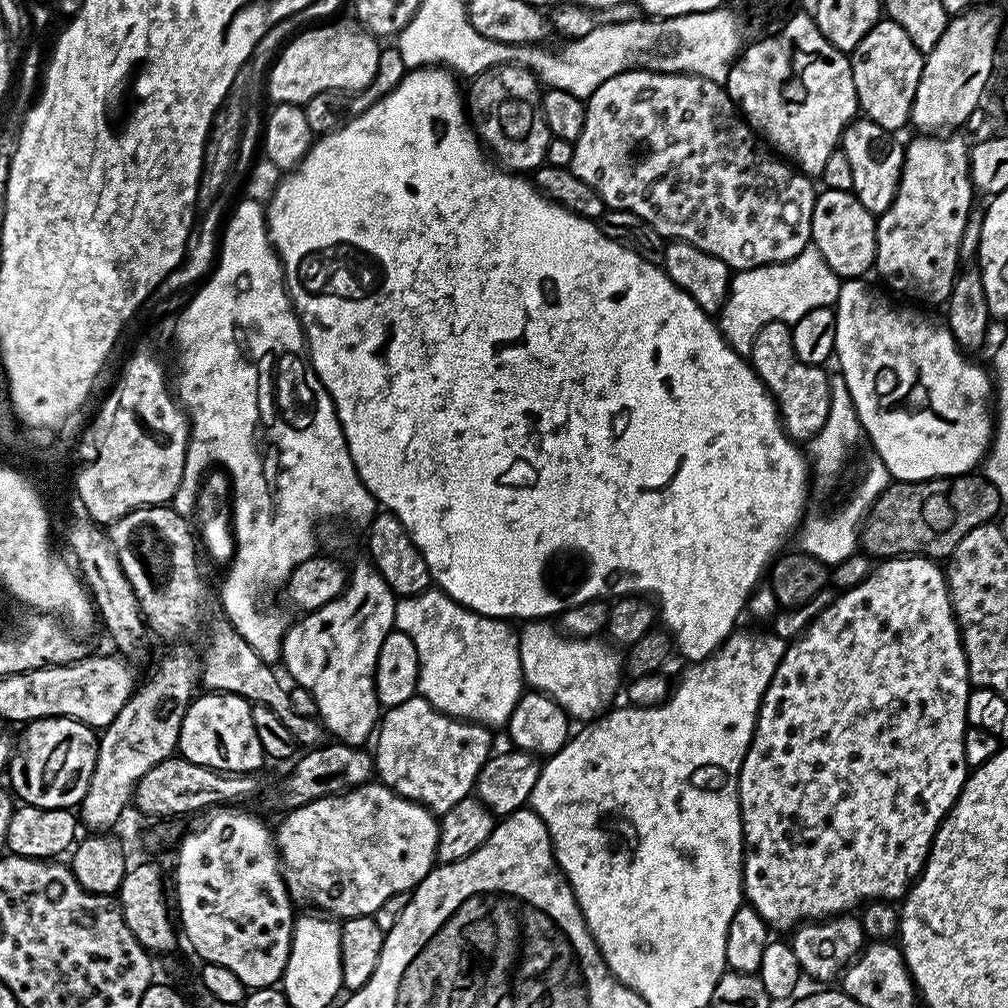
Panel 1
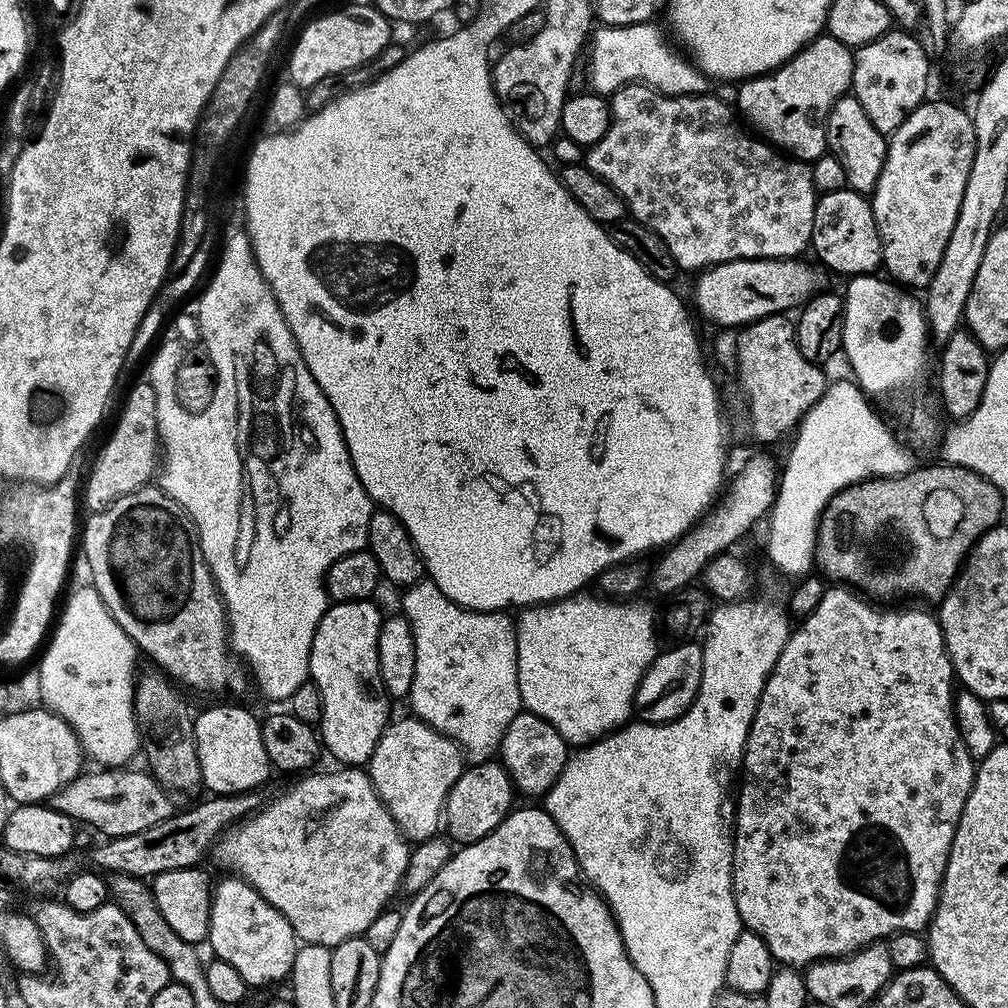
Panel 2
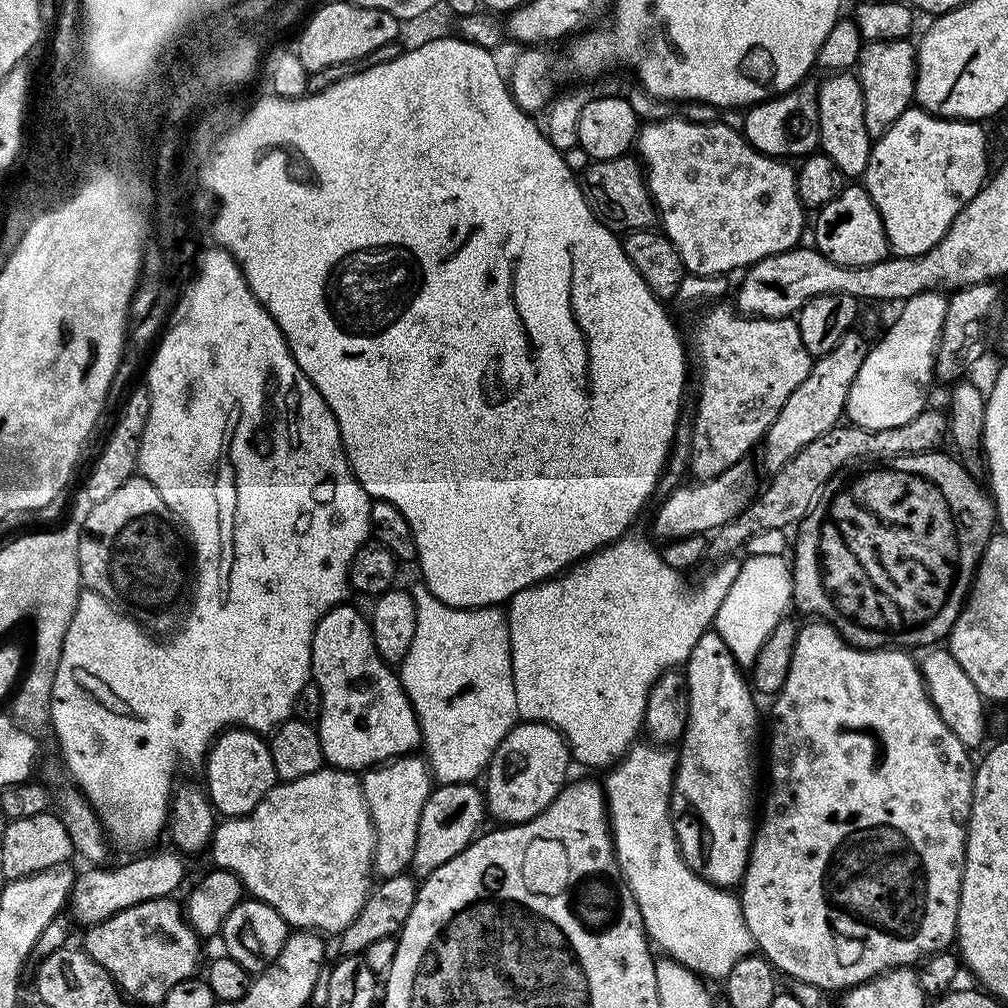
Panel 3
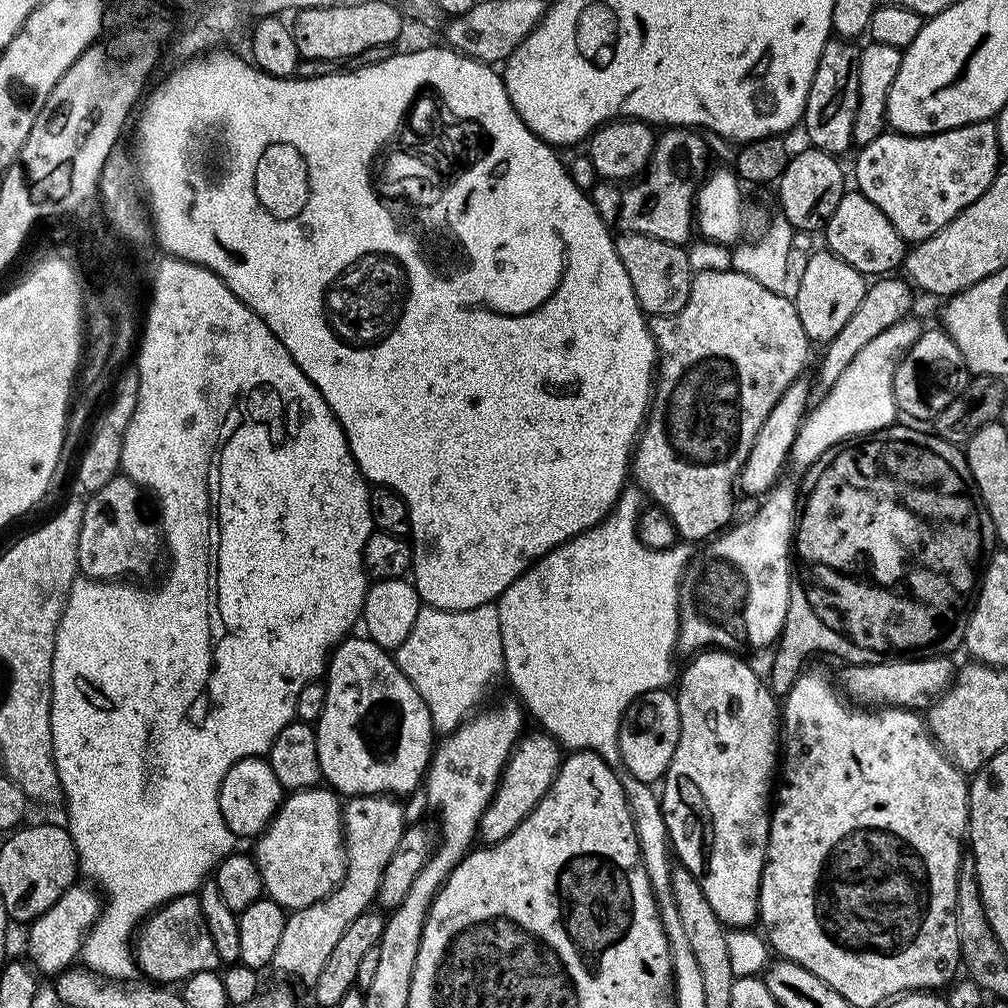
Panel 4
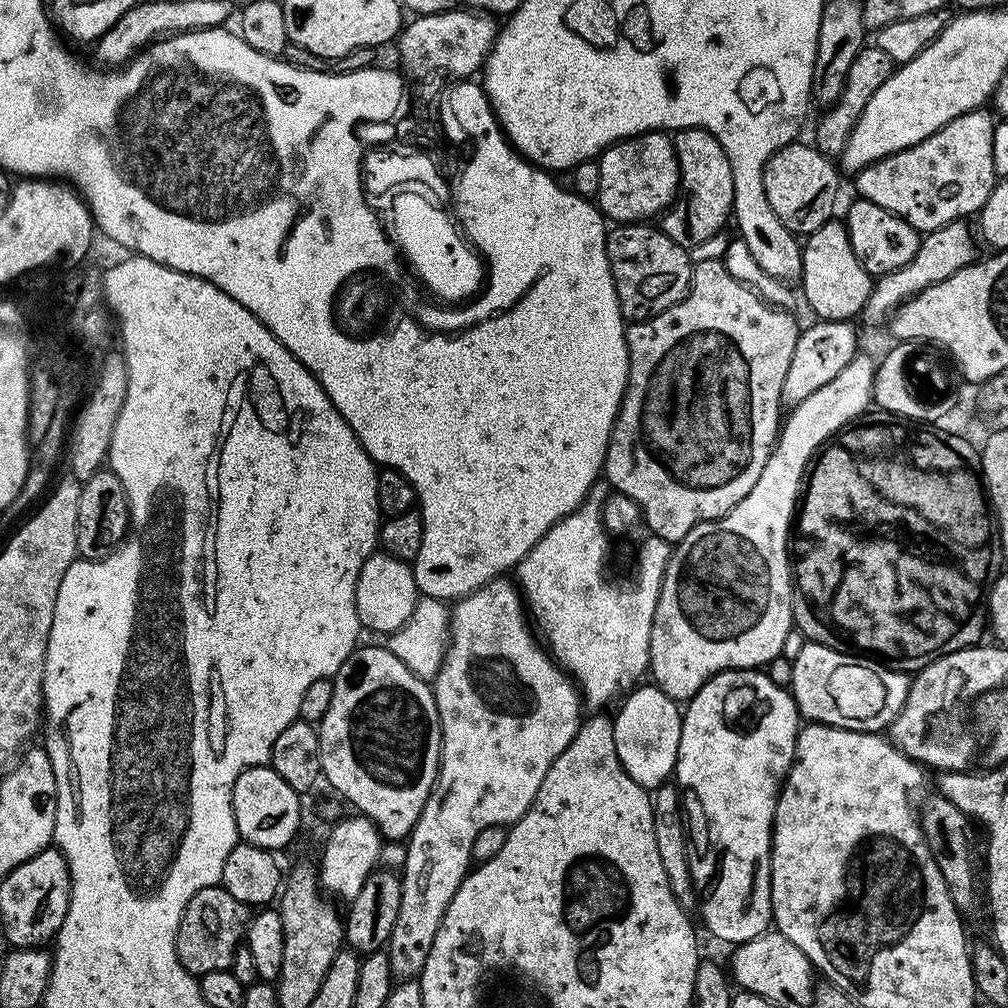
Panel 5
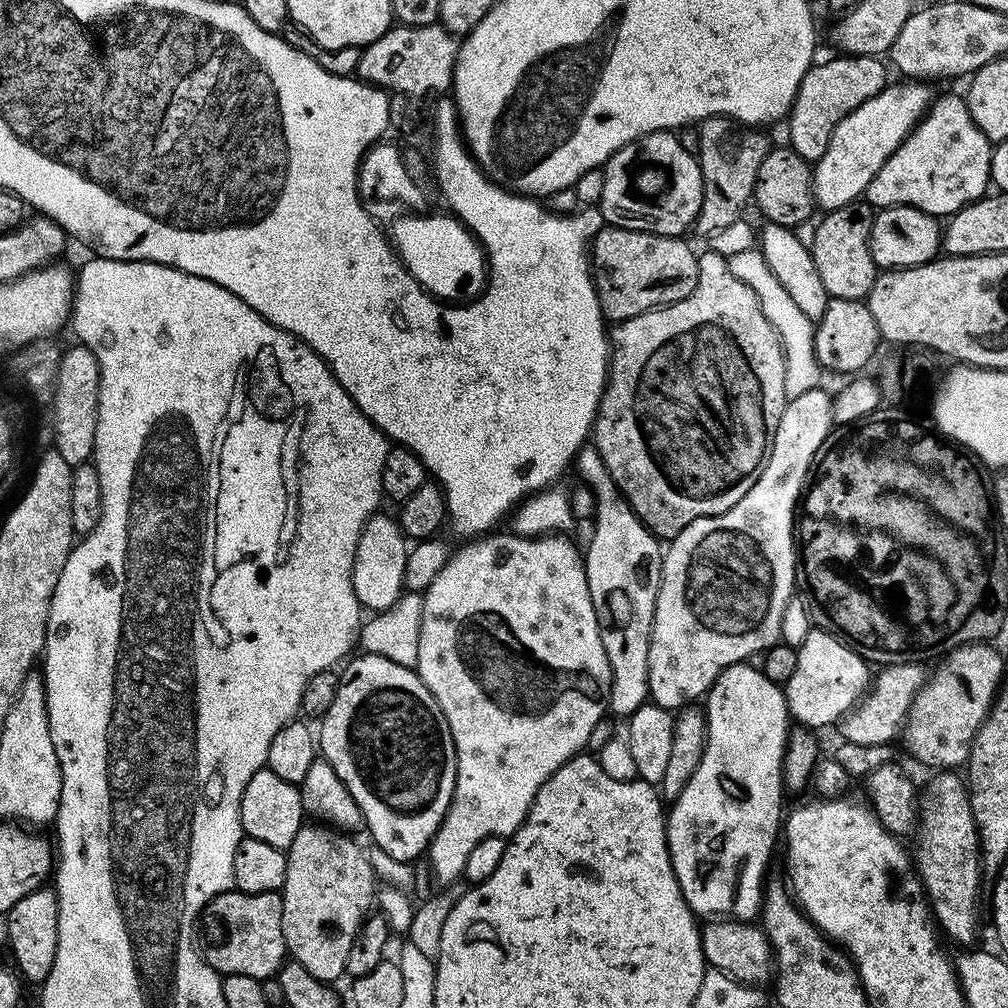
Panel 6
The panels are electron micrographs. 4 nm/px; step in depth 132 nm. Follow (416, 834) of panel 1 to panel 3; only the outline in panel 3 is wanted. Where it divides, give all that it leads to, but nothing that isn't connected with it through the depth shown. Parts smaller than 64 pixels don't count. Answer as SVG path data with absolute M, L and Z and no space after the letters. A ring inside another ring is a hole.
M325 766L314 774L306 774L306 778L277 782L266 794L266 798L262 798L262 802L258 802L258 806L254 806L254 810L250 810L250 814L224 818L217 823L216 828L212 831L211 852L213 860L211 863L215 867L233 872L240 879L245 893L251 899L261 900L263 904L268 904L274 910L278 910L281 918L293 929L311 930L317 934L329 934L328 932L339 934L342 930L346 930L346 926L350 926L350 922L354 922L358 910L362 910L370 891L368 879L373 879L374 876L372 858L376 854L376 833L372 830L372 819L364 801L364 786L361 777L357 773L346 772L343 768ZM148 850L141 860L132 860L129 864L121 866L117 872L108 868L108 866L92 866L89 872L80 872L75 877L70 897L70 916L77 925L91 926L100 924L106 918L118 914L122 910L126 910L135 904L141 904L147 900L163 900L173 895L172 891L179 886L184 880L184 860L185 857L175 850L167 850L168 852L152 852L156 850Z

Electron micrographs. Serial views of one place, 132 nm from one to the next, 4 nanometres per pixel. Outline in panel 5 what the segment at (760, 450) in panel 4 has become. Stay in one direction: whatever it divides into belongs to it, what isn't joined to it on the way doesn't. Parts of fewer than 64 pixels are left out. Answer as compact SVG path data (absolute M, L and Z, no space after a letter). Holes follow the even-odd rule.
M816 320L807 329L801 331L798 342L794 346L794 358L790 358L790 367L786 370L786 378L782 381L781 405L795 406L801 404L814 390L822 390L826 382L834 382L846 366L858 355L856 348L855 323L847 320Z

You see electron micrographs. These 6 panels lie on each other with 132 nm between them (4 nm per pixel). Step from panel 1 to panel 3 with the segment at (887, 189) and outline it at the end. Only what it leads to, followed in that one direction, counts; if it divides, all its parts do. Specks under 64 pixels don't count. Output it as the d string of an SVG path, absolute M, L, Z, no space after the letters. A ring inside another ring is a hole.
M844 70L839 74L828 74L824 81L819 81L818 94L818 126L820 127L819 151L838 166L838 170L846 178L863 177L866 166L870 162L870 150L873 137L866 130L866 118L862 106L862 86L851 71Z

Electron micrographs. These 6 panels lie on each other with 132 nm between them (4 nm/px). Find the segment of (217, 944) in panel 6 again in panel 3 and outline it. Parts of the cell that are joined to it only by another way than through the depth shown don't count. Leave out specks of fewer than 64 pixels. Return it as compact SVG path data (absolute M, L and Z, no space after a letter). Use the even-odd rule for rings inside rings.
M165 898L135 904L85 931L88 933L84 936L82 950L103 966L129 1001L163 1005L173 986L197 975L202 940L189 926L185 909L174 901Z

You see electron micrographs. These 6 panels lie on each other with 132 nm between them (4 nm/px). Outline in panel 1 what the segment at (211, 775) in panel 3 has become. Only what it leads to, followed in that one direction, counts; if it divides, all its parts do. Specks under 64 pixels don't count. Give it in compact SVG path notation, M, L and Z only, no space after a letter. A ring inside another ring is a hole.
M205 691L203 695L192 700L182 718L179 755L219 772L259 773L259 768L266 764L266 757L262 742L258 742L258 730L254 730L252 705L229 692Z

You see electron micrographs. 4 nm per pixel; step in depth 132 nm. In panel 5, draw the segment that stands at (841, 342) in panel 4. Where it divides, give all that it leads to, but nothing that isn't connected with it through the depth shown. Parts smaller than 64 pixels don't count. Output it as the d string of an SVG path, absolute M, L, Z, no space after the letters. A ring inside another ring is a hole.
M961 218L942 226L938 230L927 233L918 246L918 254L906 262L898 270L888 272L884 276L875 277L870 298L866 298L866 306L862 313L862 321L868 328L876 328L879 324L887 325L891 321L896 309L904 305L911 296L917 296L922 290L950 278L958 270L973 263L977 259L977 237L967 219Z

